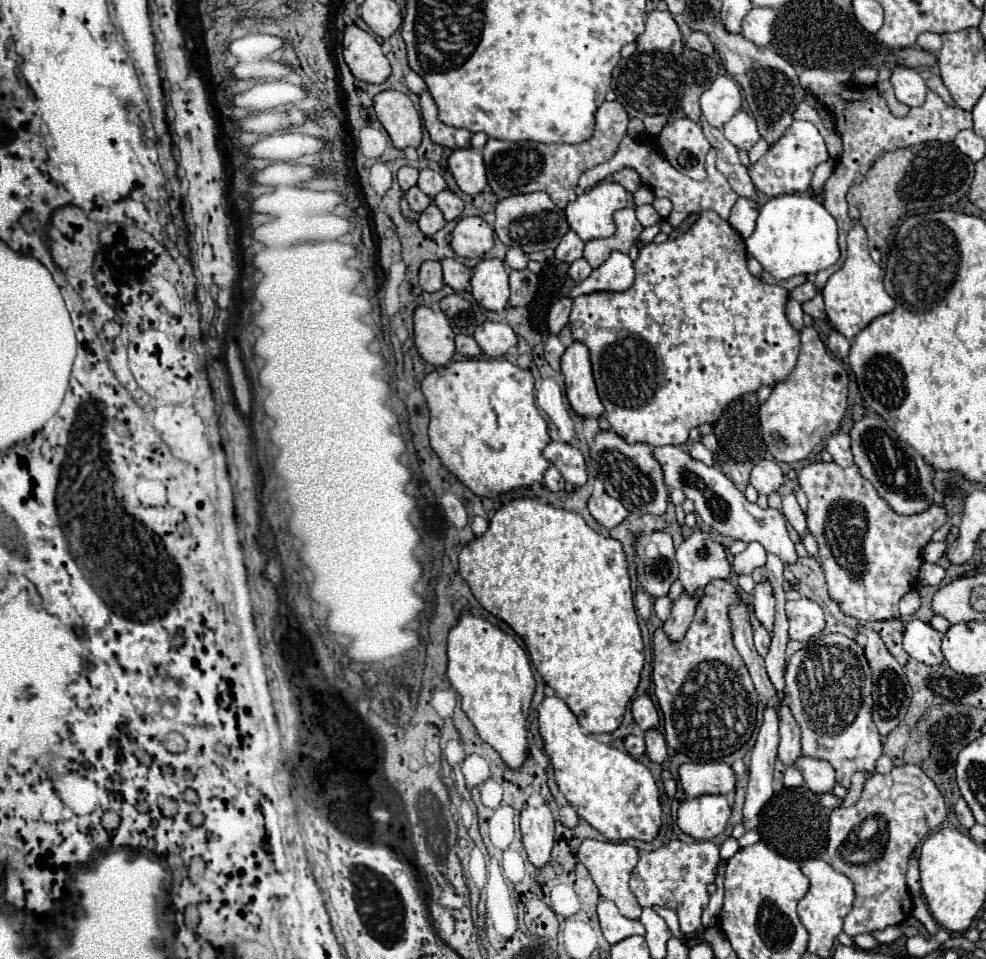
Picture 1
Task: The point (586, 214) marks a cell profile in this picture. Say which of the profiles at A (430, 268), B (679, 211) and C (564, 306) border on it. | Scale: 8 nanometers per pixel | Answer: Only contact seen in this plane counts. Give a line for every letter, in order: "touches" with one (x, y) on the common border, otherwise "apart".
A: apart
B: touches (597, 183)
C: apart

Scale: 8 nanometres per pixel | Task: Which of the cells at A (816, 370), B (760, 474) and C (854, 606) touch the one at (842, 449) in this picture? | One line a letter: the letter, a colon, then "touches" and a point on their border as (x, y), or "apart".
A: touches (829, 435)
B: apart
C: touches (839, 464)

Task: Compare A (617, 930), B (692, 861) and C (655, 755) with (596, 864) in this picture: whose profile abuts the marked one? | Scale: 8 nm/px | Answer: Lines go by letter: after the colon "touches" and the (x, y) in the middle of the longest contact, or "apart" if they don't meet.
A: touches (619, 909)
B: touches (629, 881)
C: apart

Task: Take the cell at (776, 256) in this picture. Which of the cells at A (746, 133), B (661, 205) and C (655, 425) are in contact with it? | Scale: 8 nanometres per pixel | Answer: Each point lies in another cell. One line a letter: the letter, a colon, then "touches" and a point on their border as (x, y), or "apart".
A: apart
B: apart
C: touches (745, 248)

